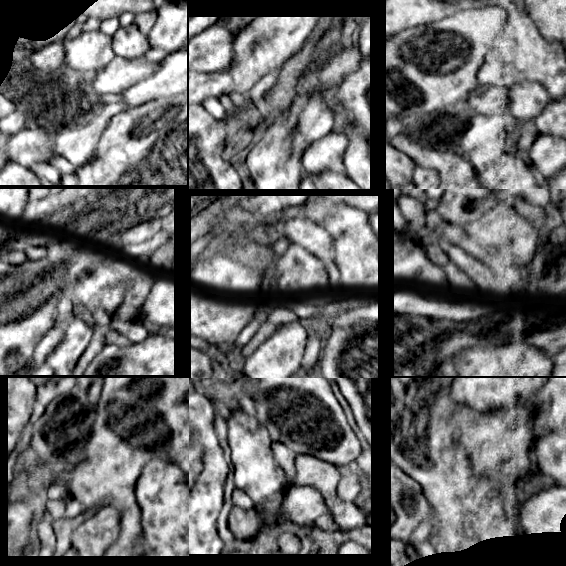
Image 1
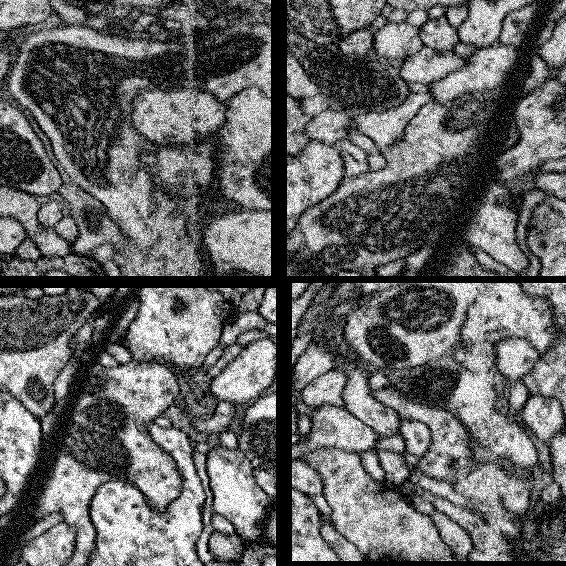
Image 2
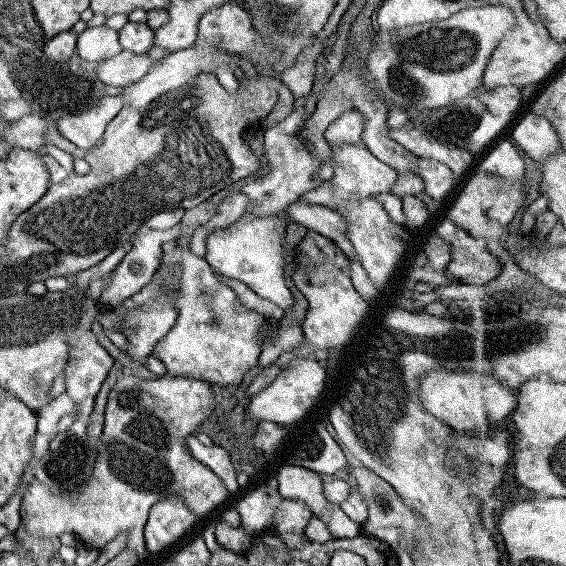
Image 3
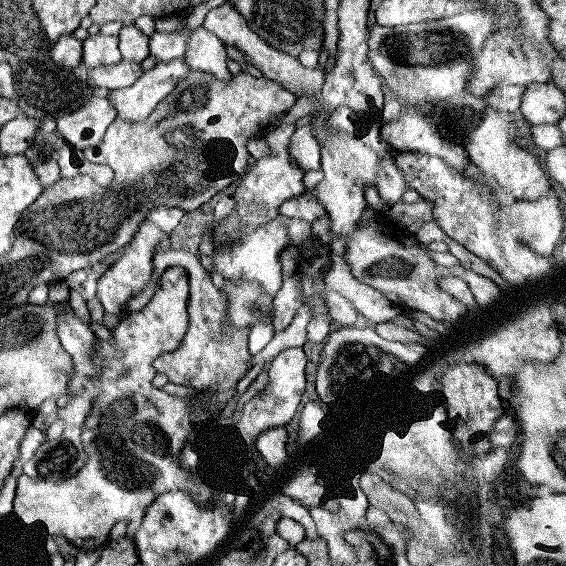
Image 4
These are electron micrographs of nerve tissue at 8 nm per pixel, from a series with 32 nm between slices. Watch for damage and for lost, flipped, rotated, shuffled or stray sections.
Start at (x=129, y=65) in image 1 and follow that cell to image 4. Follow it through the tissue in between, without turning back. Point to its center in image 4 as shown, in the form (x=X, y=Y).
(x=109, y=78)

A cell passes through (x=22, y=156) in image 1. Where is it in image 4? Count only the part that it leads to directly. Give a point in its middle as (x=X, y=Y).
(x=15, y=137)

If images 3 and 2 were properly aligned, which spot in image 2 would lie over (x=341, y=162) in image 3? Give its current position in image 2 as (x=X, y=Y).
(x=317, y=419)

